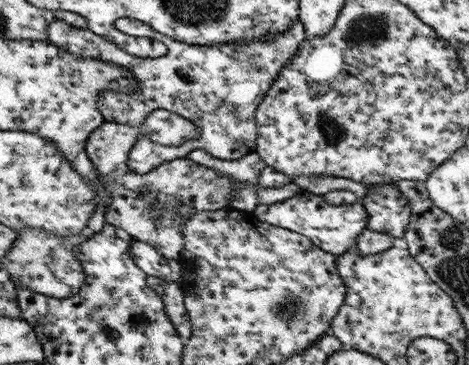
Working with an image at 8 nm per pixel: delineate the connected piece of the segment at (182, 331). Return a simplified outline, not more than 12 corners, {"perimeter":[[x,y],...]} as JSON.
{"perimeter":[[149,276],[183,341],[192,335],[181,281]]}

